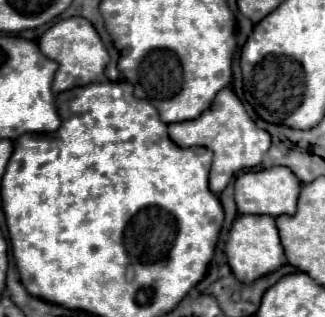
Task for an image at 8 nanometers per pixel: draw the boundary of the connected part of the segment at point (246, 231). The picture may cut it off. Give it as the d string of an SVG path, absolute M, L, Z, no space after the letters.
M252 214L238 216L228 234L226 256L228 256L228 266L232 268L236 278L240 278L240 282L254 282L256 278L262 278L264 274L278 270L286 262L286 258L284 258L284 250L280 244L274 218L272 216L252 216Z

